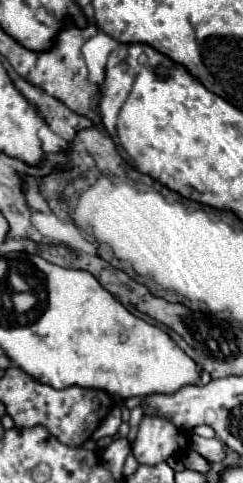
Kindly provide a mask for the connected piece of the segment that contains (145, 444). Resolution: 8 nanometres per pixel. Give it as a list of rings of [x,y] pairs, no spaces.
[[[143,417],[133,441],[133,455],[139,463],[157,465],[177,451],[185,449],[181,431],[161,417]]]

